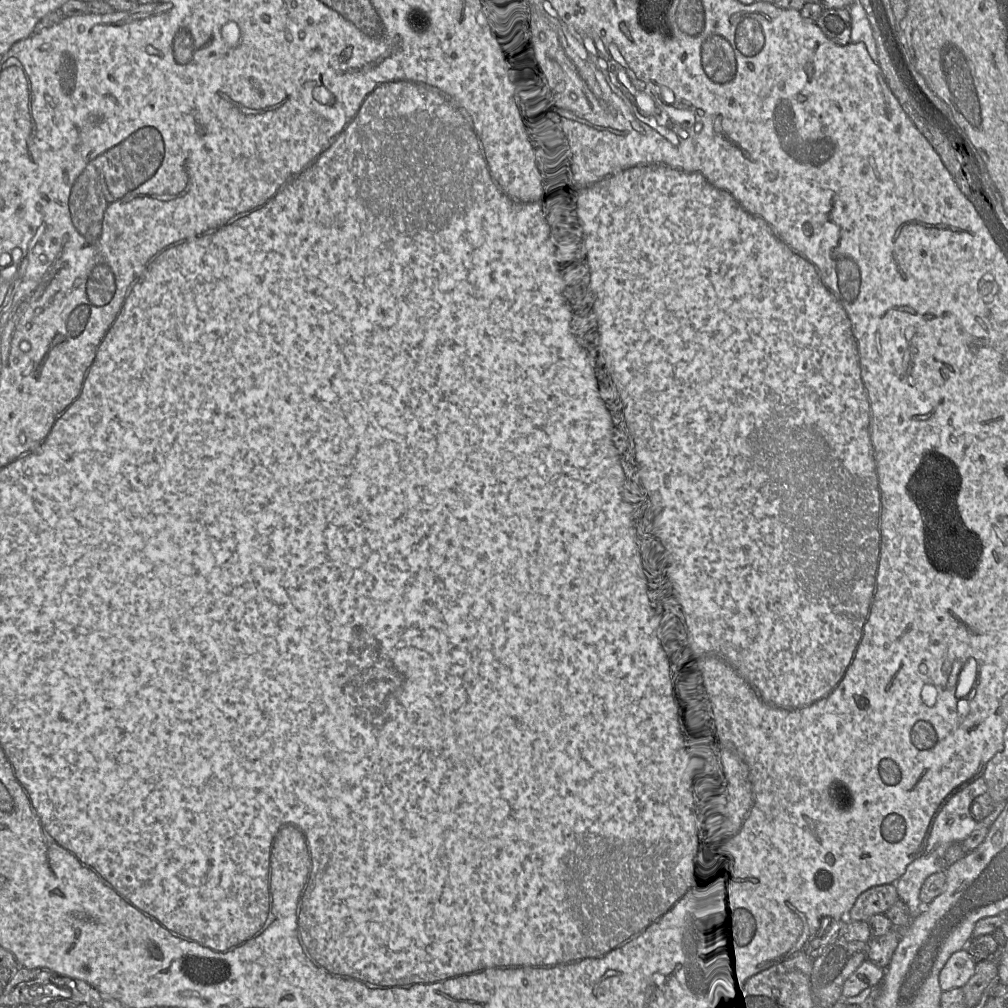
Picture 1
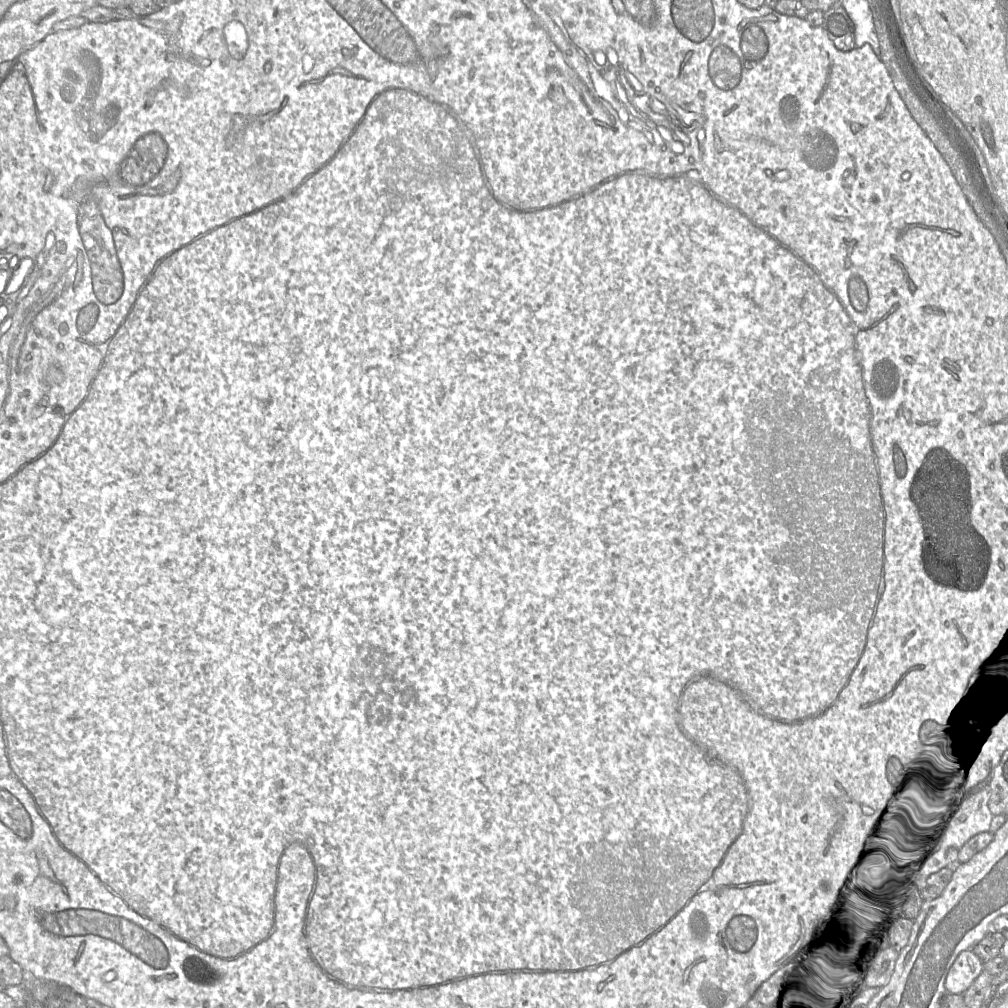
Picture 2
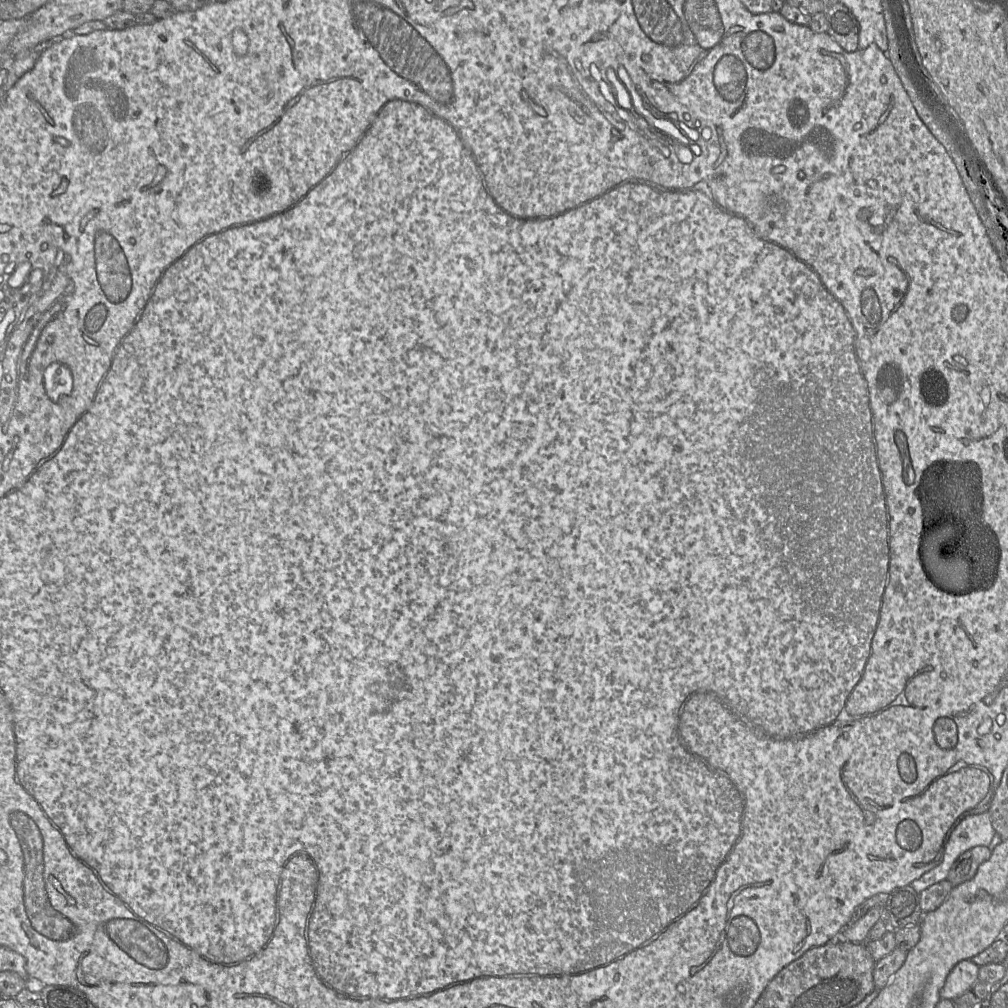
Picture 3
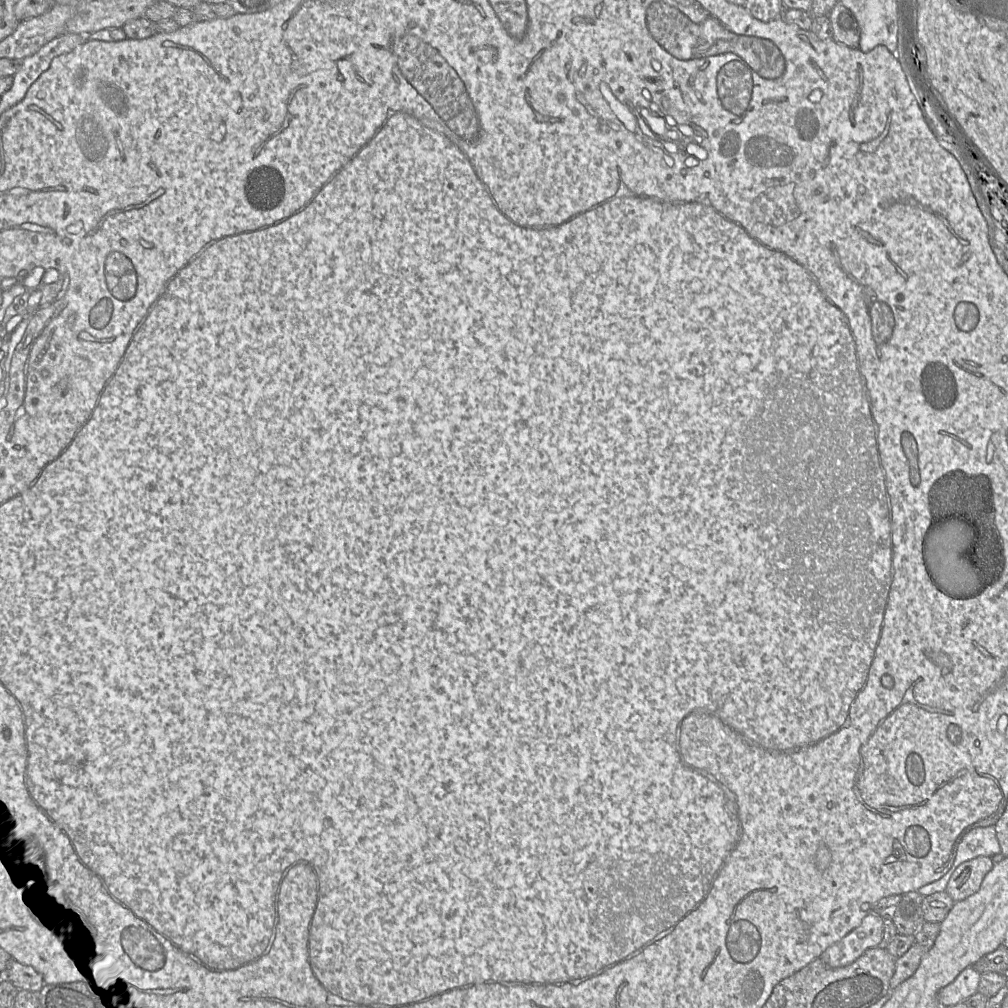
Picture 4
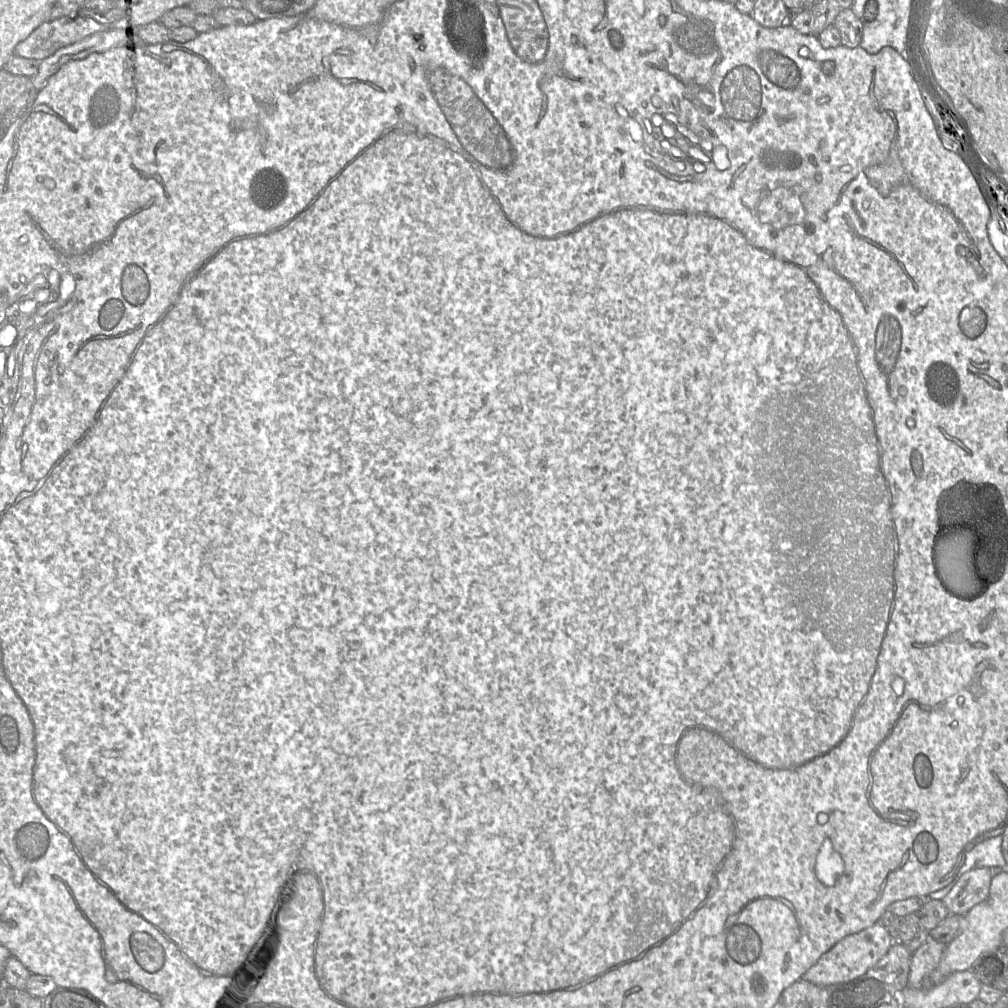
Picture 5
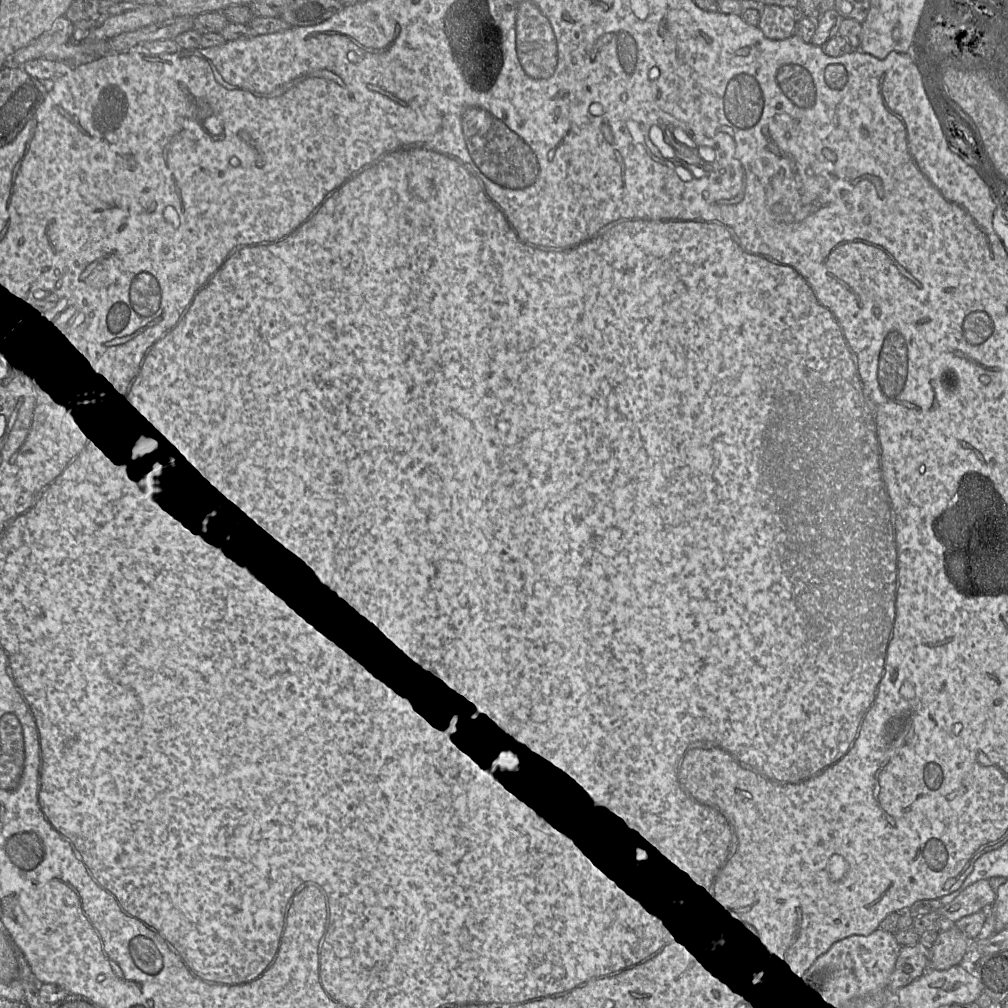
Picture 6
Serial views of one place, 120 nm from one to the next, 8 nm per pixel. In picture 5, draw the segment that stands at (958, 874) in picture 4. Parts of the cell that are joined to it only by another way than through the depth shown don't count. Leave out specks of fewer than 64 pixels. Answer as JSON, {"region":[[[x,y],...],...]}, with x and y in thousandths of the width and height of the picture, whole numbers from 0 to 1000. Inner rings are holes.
{"region":[[[982,860],[967,861],[952,867],[935,893],[942,907],[957,908],[976,894],[981,888],[983,872]]]}

